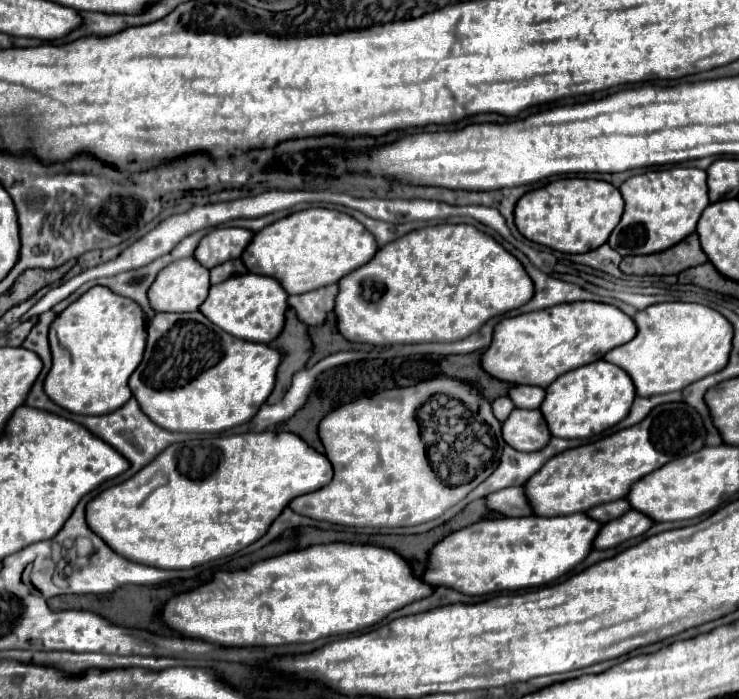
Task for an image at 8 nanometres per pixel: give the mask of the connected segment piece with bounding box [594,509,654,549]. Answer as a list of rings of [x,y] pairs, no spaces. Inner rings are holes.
[[[632,509],[632,511],[624,513],[622,517],[612,519],[612,521],[602,525],[602,529],[594,541],[594,549],[616,547],[616,545],[620,545],[632,537],[644,535],[652,525],[654,525],[654,521],[648,515]]]

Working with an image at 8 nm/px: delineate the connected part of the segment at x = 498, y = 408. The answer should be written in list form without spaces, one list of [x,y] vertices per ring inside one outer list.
[[[500,397],[500,399],[496,399],[496,401],[492,403],[492,409],[494,409],[496,419],[502,423],[504,419],[508,419],[508,415],[510,415],[516,407],[514,407],[512,399],[508,399],[508,397]]]

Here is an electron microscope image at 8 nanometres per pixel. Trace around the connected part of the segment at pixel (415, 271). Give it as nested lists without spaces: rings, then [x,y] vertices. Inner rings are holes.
[[[464,223],[416,229],[384,245],[370,263],[338,285],[338,331],[348,341],[376,347],[460,341],[478,333],[488,319],[520,309],[532,299],[532,279],[520,261],[490,235]]]

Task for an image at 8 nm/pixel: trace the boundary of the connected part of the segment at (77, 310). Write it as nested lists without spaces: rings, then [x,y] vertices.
[[[108,287],[88,289],[50,325],[52,369],[44,381],[46,395],[56,405],[80,415],[116,411],[132,397],[128,377],[144,355],[146,329],[148,319],[138,303],[108,291]]]

